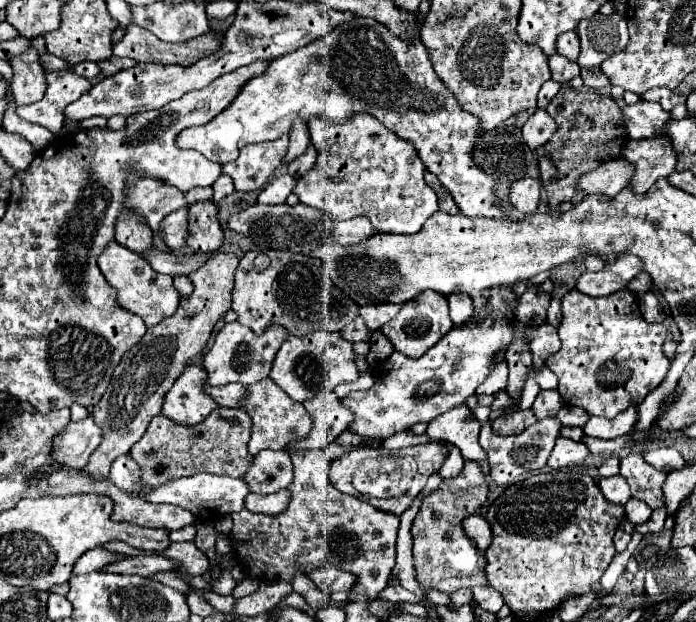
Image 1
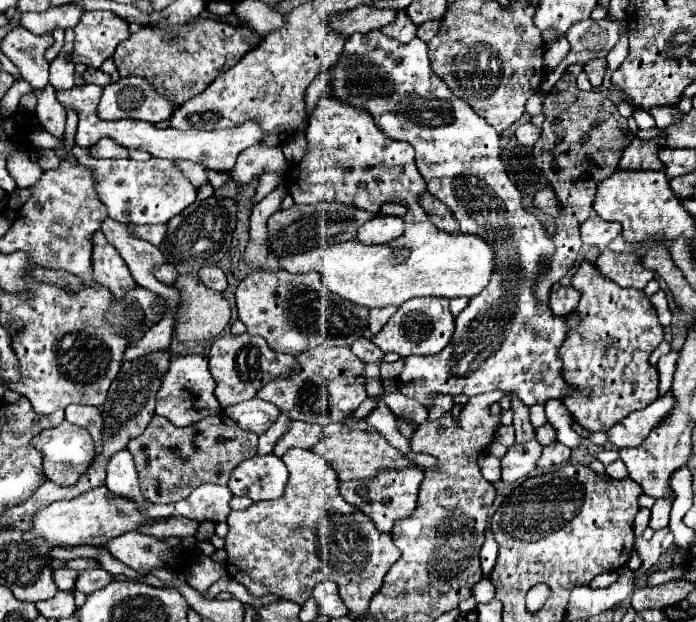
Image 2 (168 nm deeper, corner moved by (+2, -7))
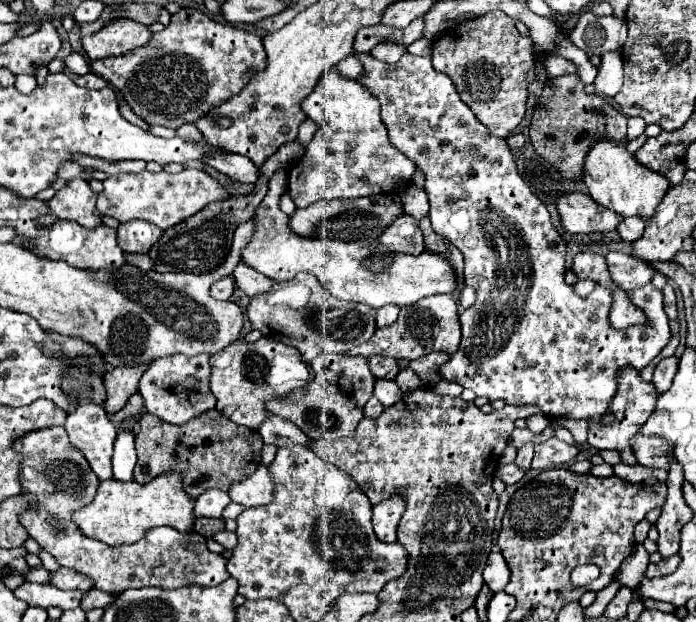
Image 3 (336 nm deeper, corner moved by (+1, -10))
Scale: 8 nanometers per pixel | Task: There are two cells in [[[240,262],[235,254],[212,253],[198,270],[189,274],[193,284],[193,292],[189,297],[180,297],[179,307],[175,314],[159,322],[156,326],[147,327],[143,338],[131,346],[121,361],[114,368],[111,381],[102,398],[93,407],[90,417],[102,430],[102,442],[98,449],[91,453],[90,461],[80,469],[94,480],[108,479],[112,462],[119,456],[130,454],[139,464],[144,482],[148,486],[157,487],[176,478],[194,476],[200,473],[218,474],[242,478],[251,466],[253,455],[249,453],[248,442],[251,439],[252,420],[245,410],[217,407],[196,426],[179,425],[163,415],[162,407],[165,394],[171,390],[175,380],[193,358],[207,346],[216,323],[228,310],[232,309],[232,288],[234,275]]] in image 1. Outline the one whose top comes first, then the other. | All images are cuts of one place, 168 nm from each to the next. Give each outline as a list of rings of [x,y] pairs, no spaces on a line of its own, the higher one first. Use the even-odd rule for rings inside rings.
[[[219,251],[212,253],[203,266],[189,274],[189,279],[193,284],[193,292],[189,297],[180,297],[179,307],[175,314],[163,319],[156,326],[147,327],[143,338],[137,344],[132,345],[126,354],[123,354],[121,361],[114,368],[107,390],[99,402],[95,404],[90,414],[90,417],[93,417],[95,423],[98,423],[101,428],[103,440],[98,449],[91,453],[87,465],[80,469],[82,473],[91,476],[94,480],[108,479],[112,462],[119,456],[130,454],[132,446],[145,434],[153,417],[162,414],[165,394],[171,390],[175,380],[183,373],[185,367],[192,363],[193,358],[198,356],[207,346],[217,320],[224,317],[224,314],[232,309],[232,288],[239,262],[240,258],[235,254]]]
[[[217,407],[196,426],[179,425],[167,416],[159,414],[151,420],[145,434],[136,442],[130,455],[139,464],[144,482],[157,487],[176,478],[194,476],[200,473],[218,474],[242,478],[251,466],[253,455],[249,453],[248,442],[251,439],[252,420],[245,410]]]

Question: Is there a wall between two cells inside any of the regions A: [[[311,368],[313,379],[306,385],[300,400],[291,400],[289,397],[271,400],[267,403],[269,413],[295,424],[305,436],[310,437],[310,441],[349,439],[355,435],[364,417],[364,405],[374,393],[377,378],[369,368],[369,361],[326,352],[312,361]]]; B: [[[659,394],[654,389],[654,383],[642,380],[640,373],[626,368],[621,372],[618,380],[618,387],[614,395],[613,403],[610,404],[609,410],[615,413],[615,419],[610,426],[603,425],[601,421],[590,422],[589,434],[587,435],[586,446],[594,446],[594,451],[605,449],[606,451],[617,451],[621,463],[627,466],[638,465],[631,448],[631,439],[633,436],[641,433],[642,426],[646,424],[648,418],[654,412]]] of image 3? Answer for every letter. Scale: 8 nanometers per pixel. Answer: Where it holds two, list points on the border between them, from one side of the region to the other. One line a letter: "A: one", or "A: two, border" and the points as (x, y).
A: one
B: one

